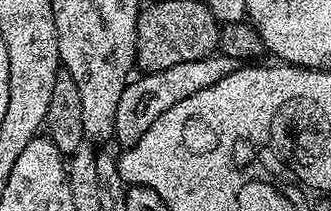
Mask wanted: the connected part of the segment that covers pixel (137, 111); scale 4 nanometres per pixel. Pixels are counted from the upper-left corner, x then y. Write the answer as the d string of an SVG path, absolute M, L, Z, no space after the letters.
M220 52L207 56L203 60L187 60L187 64L174 64L172 68L163 68L163 72L142 73L141 78L134 77L126 86L123 96L119 96L119 108L115 108L115 126L113 133L122 147L128 148L135 143L167 112L167 108L175 108L179 100L187 100L187 96L195 96L203 88L211 88L211 84L219 84L223 76L231 76L231 72L239 69L238 59Z

